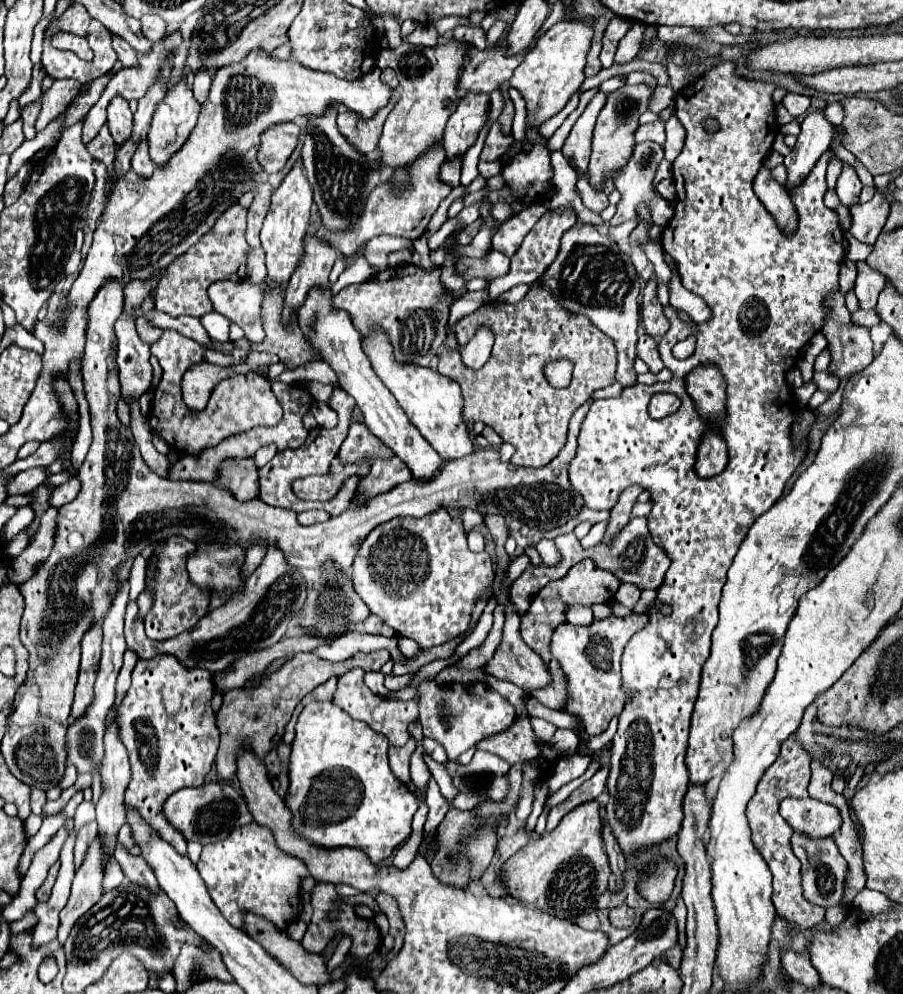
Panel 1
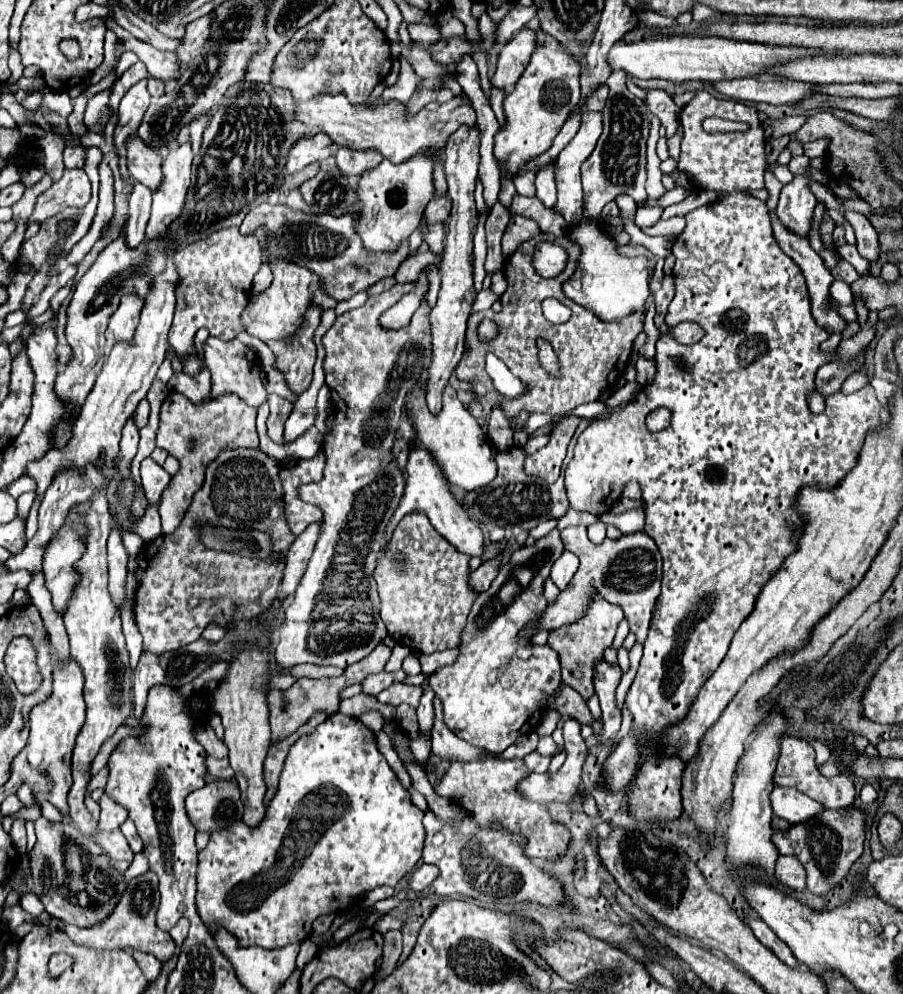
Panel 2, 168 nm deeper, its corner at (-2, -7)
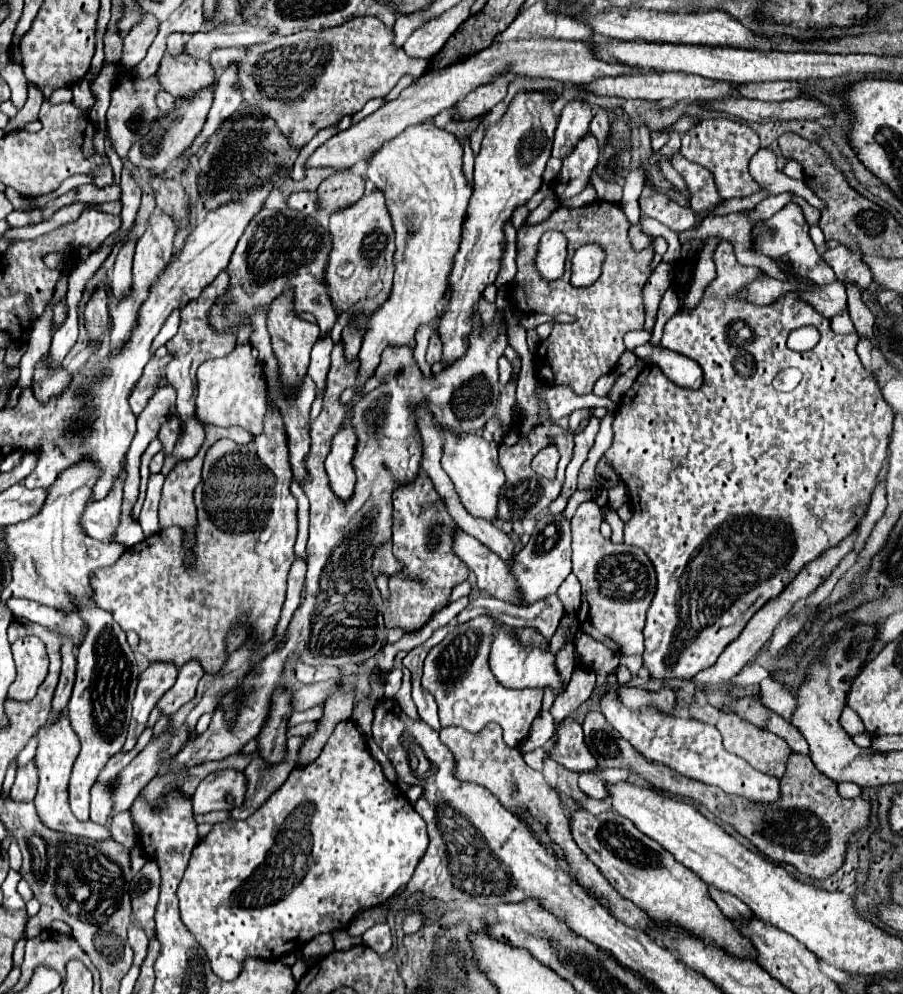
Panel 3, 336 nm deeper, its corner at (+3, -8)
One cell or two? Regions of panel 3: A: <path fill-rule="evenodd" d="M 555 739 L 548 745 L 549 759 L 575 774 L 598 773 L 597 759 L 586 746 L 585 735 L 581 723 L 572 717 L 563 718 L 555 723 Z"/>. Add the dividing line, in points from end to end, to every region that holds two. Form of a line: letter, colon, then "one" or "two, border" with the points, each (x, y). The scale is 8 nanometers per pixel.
A: one

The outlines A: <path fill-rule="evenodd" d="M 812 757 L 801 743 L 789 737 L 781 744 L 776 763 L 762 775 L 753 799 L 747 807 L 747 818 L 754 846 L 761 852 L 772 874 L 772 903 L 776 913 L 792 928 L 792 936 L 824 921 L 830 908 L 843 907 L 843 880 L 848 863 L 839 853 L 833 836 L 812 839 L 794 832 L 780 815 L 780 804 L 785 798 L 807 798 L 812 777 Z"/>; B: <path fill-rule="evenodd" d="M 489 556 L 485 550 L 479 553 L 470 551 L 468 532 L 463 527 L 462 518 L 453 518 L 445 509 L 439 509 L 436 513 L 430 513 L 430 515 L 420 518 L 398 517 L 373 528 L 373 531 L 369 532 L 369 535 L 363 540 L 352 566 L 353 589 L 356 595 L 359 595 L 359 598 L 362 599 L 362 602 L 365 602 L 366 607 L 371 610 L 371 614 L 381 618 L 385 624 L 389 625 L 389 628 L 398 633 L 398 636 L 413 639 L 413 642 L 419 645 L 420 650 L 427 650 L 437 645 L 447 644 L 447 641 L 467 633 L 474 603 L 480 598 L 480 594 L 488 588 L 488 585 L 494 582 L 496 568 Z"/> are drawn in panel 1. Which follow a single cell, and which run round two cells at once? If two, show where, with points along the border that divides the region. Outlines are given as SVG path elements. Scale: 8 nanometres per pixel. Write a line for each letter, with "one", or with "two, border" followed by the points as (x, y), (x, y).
A: two, border (793, 831), (789, 842), (792, 853), (801, 865), (799, 872), (803, 895), (827, 911)
B: one

